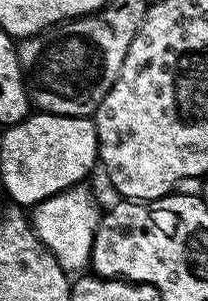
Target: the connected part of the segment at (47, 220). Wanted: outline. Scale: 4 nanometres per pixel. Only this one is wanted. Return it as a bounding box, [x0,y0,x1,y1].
[32,184,102,273]

